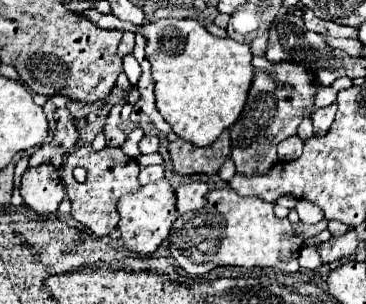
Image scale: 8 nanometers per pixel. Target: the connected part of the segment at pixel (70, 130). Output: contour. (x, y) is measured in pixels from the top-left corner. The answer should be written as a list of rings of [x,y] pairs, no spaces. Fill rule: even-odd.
[[[66,107],[56,109],[54,113],[54,121],[56,121],[56,131],[54,131],[54,139],[50,143],[40,145],[32,155],[30,155],[30,167],[38,167],[38,165],[54,165],[56,169],[62,165],[64,157],[78,145],[78,129],[74,123],[74,117],[70,115],[70,111]]]

